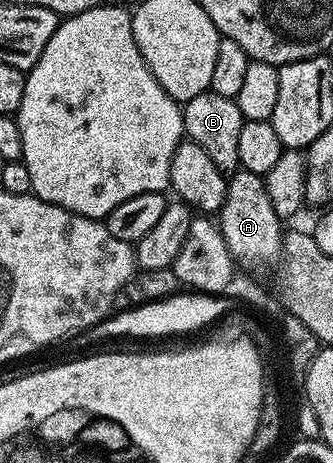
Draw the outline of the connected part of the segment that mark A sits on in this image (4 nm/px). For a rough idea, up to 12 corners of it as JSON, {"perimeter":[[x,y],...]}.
{"perimeter":[[239,169],[218,213],[237,265],[281,257],[265,179]]}

